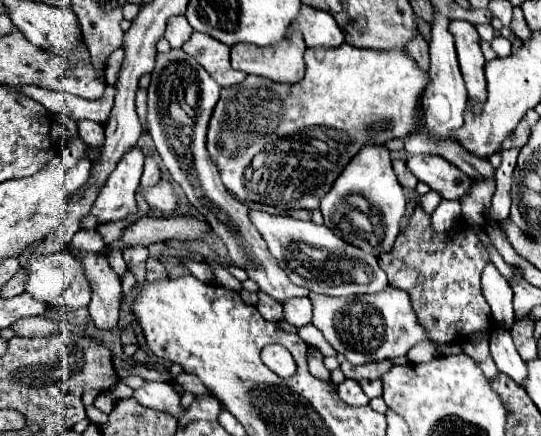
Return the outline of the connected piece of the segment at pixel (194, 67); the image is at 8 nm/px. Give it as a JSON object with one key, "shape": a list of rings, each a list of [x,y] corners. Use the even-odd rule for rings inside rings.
{"shape":[[[183,50],[157,54],[147,96],[149,134],[155,142],[157,152],[161,152],[163,164],[167,166],[173,180],[183,188],[187,200],[197,208],[197,212],[205,218],[213,232],[225,242],[231,262],[243,268],[247,276],[257,282],[259,292],[269,294],[277,302],[285,304],[291,298],[309,294],[309,290],[295,286],[279,268],[279,262],[269,252],[263,236],[257,232],[257,228],[253,228],[253,222],[249,220],[249,208],[225,190],[215,164],[211,164],[209,154],[205,152],[207,124],[219,100],[219,94],[219,84],[207,74],[201,64],[197,64],[197,60],[193,60]]]}

